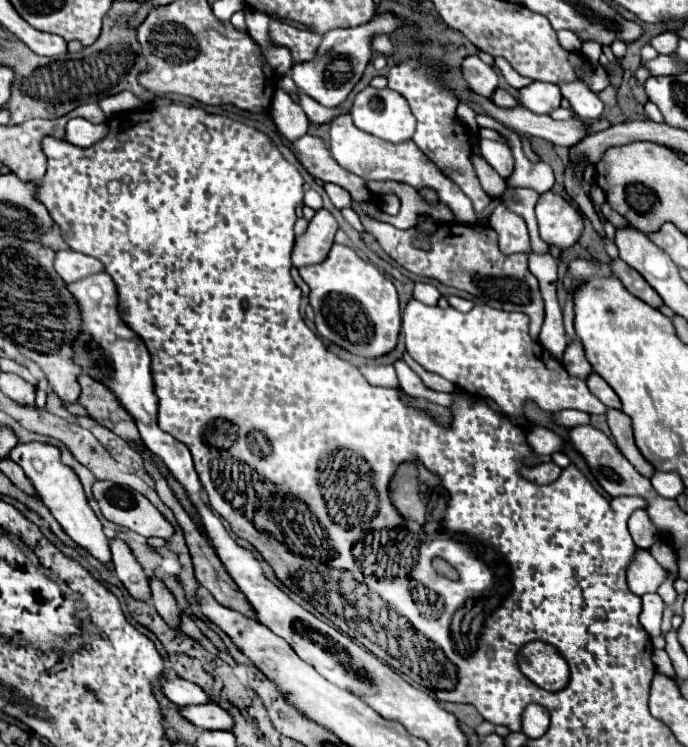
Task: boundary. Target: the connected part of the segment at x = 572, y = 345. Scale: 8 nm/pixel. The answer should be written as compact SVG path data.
M580 339L576 341L570 341L566 351L564 351L564 357L562 357L562 365L568 369L568 373L572 377L580 377L580 379L586 379L592 371L592 365L588 363L588 359L584 357L584 349L582 349L582 343Z

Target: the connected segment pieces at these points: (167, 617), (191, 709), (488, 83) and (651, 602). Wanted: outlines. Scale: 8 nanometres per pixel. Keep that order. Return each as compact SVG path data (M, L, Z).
M152 579L150 581L152 587L152 599L154 599L154 609L156 613L172 627L172 629L180 629L180 611L176 607L174 597L168 593L168 589L164 587L162 581Z
M214 703L204 705L188 705L180 709L180 715L200 729L222 729L228 731L232 727L232 717Z
M466 57L462 63L462 71L470 89L492 101L492 91L496 91L498 87L496 71L486 63L482 63L478 57Z
M642 595L642 601L644 601L644 607L642 607L642 613L640 613L640 623L648 631L650 637L656 637L656 635L660 635L664 601L660 599L660 595L658 597L644 597Z

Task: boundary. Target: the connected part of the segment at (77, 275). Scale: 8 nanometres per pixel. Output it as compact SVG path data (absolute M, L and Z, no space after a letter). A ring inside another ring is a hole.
M72 249L56 251L54 269L66 283L74 283L74 281L78 281L82 277L104 271L104 267L102 267L102 263L98 259L88 257L84 253L78 253L78 251L72 251Z

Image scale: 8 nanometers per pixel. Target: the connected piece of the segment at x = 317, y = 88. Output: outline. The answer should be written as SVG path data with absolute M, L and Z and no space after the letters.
M386 13L386 15L376 15L366 25L328 31L322 39L322 45L318 47L316 57L308 63L298 63L292 69L296 87L324 107L338 107L340 103L346 101L346 97L350 95L354 85L360 81L360 77L364 73L364 65L368 65L368 61L370 61L370 53L372 53L370 39L372 39L372 35L392 33L398 25L400 25L400 19L396 19L392 13Z

